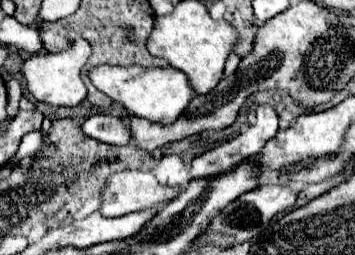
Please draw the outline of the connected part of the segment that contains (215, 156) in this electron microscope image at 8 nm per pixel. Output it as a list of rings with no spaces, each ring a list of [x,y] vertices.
[[[266,103],[258,105],[254,115],[256,115],[256,121],[246,133],[240,133],[232,141],[226,141],[198,155],[192,161],[190,177],[198,179],[198,177],[212,177],[218,173],[226,173],[234,165],[238,165],[242,159],[248,159],[260,153],[260,149],[278,133],[278,115]]]

